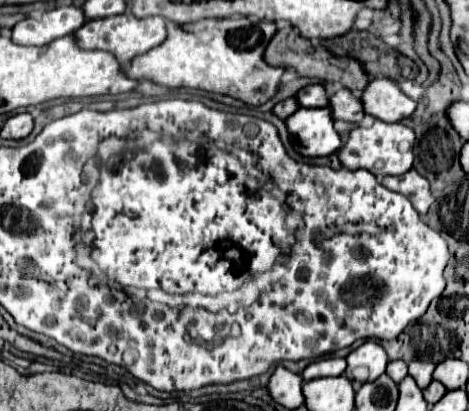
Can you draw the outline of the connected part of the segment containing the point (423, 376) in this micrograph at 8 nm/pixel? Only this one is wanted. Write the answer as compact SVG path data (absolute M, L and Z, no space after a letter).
M414 360L408 364L408 374L416 380L418 388L426 388L432 382L432 372L434 372L434 364L432 362L422 362L422 360Z

